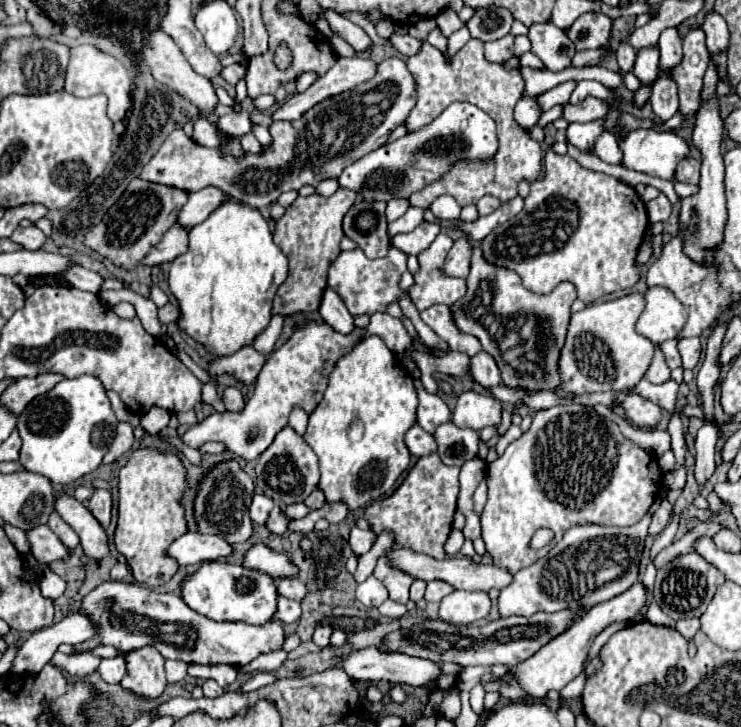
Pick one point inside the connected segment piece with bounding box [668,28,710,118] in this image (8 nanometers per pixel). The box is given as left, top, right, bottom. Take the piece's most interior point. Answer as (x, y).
(689, 75)

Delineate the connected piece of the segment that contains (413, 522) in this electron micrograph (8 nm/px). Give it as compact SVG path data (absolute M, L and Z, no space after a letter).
M438 454L424 456L414 464L406 480L400 484L400 488L390 498L374 502L366 508L364 518L370 522L376 534L384 530L392 530L398 542L396 548L412 548L414 552L422 552L422 554L442 560L444 544L452 530L450 526L452 516L456 512L458 474L460 474L460 468L442 464Z

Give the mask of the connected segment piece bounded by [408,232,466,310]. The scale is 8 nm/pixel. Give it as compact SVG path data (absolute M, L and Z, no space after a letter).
M440 232L436 240L430 244L430 248L418 254L420 270L414 276L414 286L408 290L408 296L412 298L418 310L424 310L434 304L450 306L466 294L466 282L462 278L448 278L440 270L450 248L452 238Z

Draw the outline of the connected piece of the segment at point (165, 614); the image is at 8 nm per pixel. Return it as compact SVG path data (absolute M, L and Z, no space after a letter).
M104 582L96 586L80 604L80 608L98 626L102 642L118 648L120 652L132 652L146 644L156 646L164 658L184 660L188 664L232 664L246 666L260 654L280 650L284 644L284 628L278 620L266 626L252 626L246 622L214 622L172 594L156 594L136 584Z

